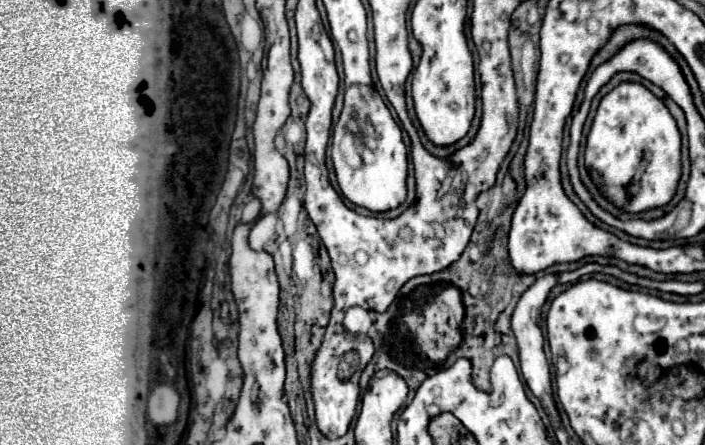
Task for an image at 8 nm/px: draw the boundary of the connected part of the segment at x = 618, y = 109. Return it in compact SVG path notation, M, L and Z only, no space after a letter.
M629 81L619 83L613 91L609 91L601 99L597 107L597 115L593 117L591 131L587 135L585 165L589 171L599 173L599 177L605 183L621 185L629 189L633 185L633 175L639 163L645 161L647 157L647 149L649 149L647 165L653 165L653 171L645 173L645 167L643 167L639 191L623 207L623 211L627 213L643 213L655 207L663 207L673 199L681 177L681 135L665 103L657 99L647 87L643 87L641 83L629 83Z

